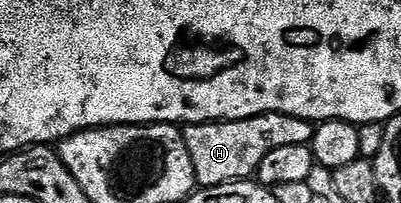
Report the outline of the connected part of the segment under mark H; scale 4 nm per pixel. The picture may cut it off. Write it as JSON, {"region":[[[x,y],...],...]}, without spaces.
{"region":[[[261,114],[231,122],[196,122],[182,130],[192,156],[194,180],[199,187],[219,186],[225,182],[250,180],[260,168],[260,160],[272,148],[289,148],[291,144],[309,146],[315,123],[287,114]]]}

